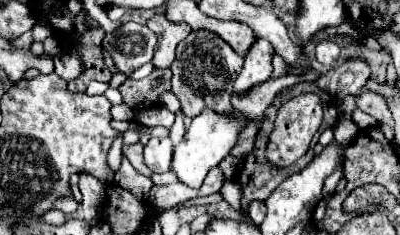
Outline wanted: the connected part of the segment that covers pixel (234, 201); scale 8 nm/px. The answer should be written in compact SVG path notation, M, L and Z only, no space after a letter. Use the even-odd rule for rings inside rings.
M231 180L227 186L223 186L221 194L223 194L223 198L229 200L229 204L233 208L239 210L239 184L235 180Z

